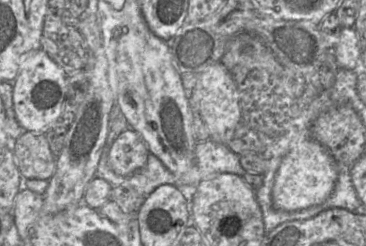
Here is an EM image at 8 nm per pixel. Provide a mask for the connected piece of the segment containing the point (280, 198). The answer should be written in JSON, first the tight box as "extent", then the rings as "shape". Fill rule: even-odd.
{"extent":[272,139,338,211],"shape":[[[314,139],[299,141],[283,157],[272,188],[275,208],[298,211],[322,204],[333,192],[338,178],[338,164],[329,151]]]}

